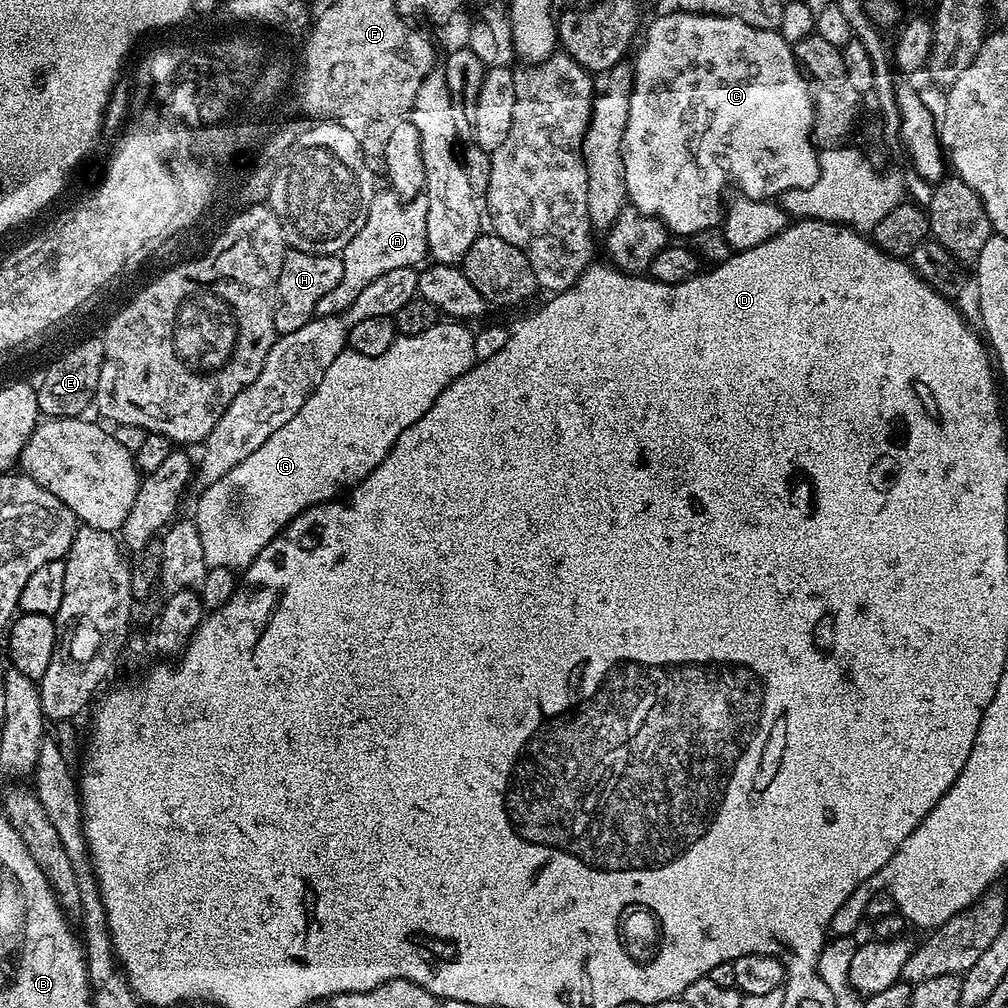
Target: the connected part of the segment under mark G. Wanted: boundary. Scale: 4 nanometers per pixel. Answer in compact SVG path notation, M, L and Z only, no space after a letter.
M438 322L434 326L430 326L430 330L424 331L423 334L397 335L390 350L386 350L386 354L367 356L351 350L338 353L334 362L330 362L330 366L326 366L326 374L322 374L318 386L308 395L306 402L302 402L302 410L298 410L298 414L294 414L294 418L290 418L290 422L286 422L286 426L274 430L274 434L270 434L270 438L266 438L266 442L262 442L262 446L258 446L258 450L254 450L254 454L250 454L250 458L242 458L242 462L238 462L238 466L234 466L234 470L230 470L230 474L218 478L218 482L214 482L209 488L203 489L199 493L200 501L196 504L194 519L198 526L198 534L202 534L202 554L206 554L208 567L233 570L249 568L254 562L254 558L258 558L261 550L295 516L302 514L315 504L326 504L337 499L345 490L350 490L355 484L365 480L380 465L382 458L386 458L386 454L390 454L390 446L394 446L394 442L398 442L398 434L402 434L402 430L406 430L406 426L414 426L414 422L418 422L418 418L422 418L422 414L426 414L426 410L430 410L430 406L434 406L438 394L442 394L442 390L446 390L446 386L450 386L450 382L454 382L454 378L466 374L466 370L470 370L476 361L474 332L464 322Z

